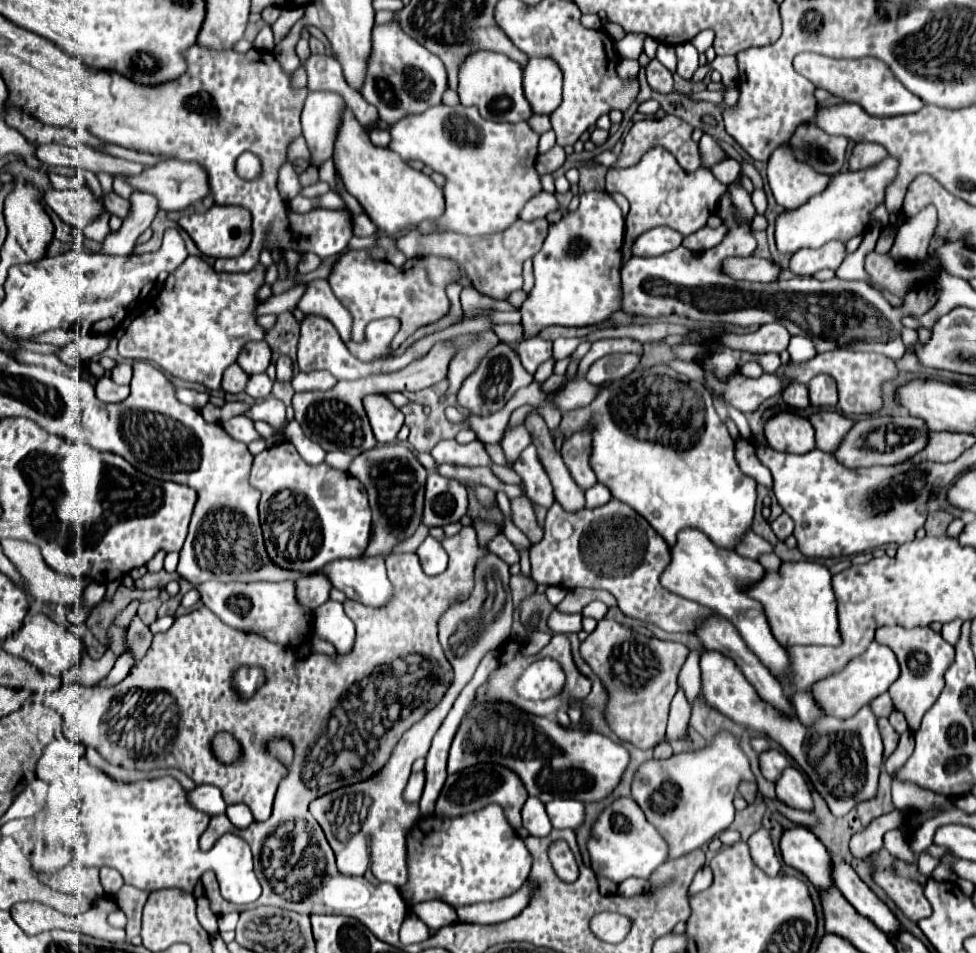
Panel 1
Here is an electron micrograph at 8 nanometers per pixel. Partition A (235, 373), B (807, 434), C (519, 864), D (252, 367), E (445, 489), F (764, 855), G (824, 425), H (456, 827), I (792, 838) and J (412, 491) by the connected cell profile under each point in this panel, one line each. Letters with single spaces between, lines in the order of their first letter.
A
B
C H
D
E
F
G
I
J

